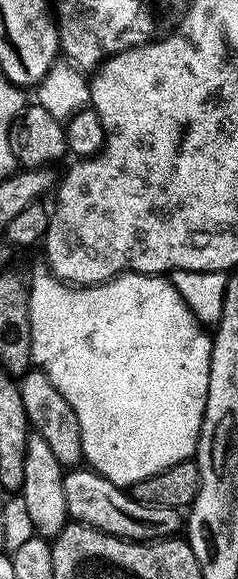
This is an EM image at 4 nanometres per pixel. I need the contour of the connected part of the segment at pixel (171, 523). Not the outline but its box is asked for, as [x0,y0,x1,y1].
[64,469,182,543]

